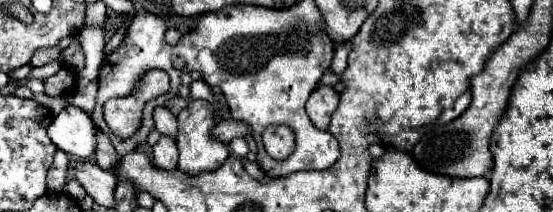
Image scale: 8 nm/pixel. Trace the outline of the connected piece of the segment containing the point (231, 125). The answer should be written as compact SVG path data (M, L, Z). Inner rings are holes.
M224 119L224 121L218 121L212 129L214 137L222 143L228 143L232 141L234 137L246 137L250 135L250 127L242 121L234 121L234 119Z

